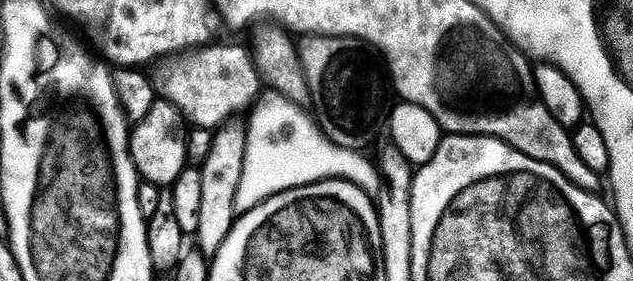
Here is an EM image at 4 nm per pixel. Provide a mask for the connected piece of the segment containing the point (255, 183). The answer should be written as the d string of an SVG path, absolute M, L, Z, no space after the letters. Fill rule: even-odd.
M265 93L256 100L253 109L253 116L247 122L249 140L245 168L238 196L235 197L238 216L246 215L273 195L322 183L324 179L346 179L370 193L382 190L383 180L378 164L365 159L369 157L362 152L348 151L331 142L321 132L318 120L306 108L287 101L279 94Z

